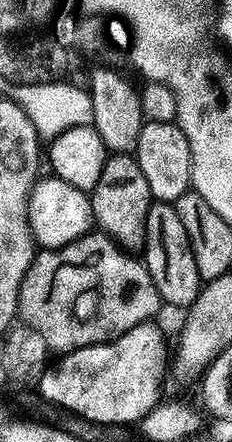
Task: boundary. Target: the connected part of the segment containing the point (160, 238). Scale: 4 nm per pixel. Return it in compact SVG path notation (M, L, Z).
M154 202L150 206L146 214L142 259L163 303L189 306L195 302L202 287L198 264L194 262L194 250L190 246L190 238L186 238L182 218L178 218L171 203Z

